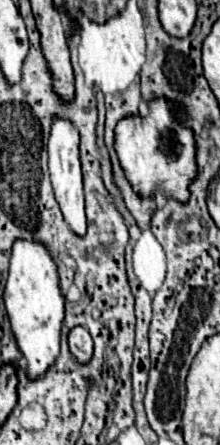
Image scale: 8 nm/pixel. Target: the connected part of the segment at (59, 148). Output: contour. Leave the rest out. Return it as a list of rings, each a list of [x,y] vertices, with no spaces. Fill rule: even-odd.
[[[54,116],[54,122],[52,122],[52,132],[48,140],[48,168],[50,168],[56,200],[62,208],[66,222],[76,234],[84,236],[86,214],[84,214],[84,188],[82,188],[82,164],[80,164],[80,134],[70,120],[60,118],[60,116]]]

